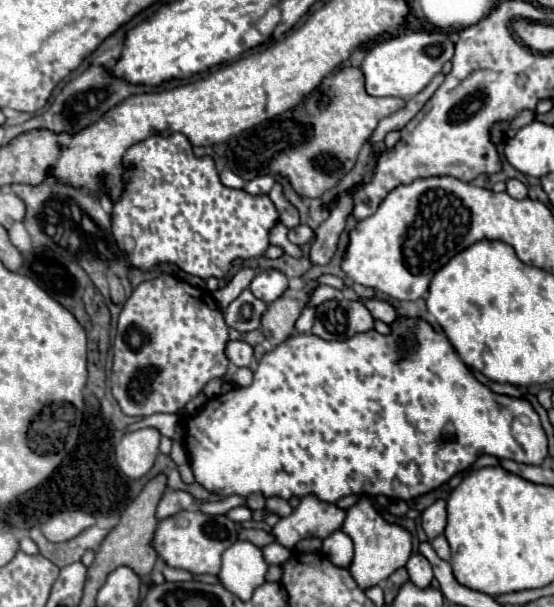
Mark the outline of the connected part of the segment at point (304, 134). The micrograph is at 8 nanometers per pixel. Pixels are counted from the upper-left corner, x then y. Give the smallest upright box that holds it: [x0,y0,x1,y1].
[226,68,404,198]

